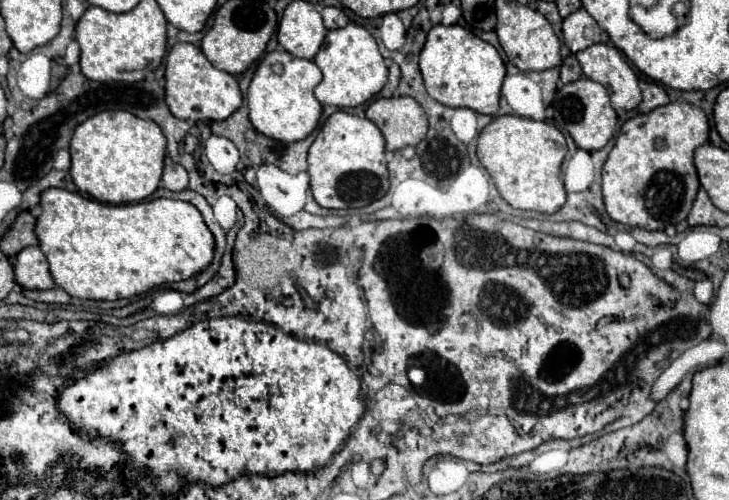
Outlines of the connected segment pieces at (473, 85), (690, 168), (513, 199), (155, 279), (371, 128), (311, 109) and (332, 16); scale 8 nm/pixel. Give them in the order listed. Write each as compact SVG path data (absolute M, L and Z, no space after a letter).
M435 25L425 41L419 57L419 67L425 79L427 93L447 107L467 107L483 115L495 115L499 109L501 85L505 79L505 65L499 51L463 29L461 25Z
M685 101L629 119L603 165L603 201L609 217L617 223L651 231L687 219L699 189L693 151L707 141L707 115Z
M519 115L493 119L479 135L477 157L493 177L499 195L515 209L555 213L565 203L561 179L561 161L567 153L565 137L545 121L533 121Z
M49 189L41 195L41 217L37 219L37 237L39 237L39 247L45 251L45 257L49 261L51 267L51 275L57 283L57 287L61 287L63 291L67 291L71 297L77 299L105 299L105 301L117 301L117 299L131 299L131 297L139 297L139 295L147 295L151 289L165 285L165 283L177 283L177 281L185 281L191 279L193 275L205 271L209 267L209 263L213 261L213 253L215 253L215 239L213 233L209 231L209 227L205 225L199 209L187 201L177 201L177 199L155 199L155 201L141 201L141 203L127 203L127 205L107 205L89 197L83 197L81 193L71 193L65 189Z
M337 111L317 133L309 149L311 193L321 207L327 209L361 209L381 199L389 189L389 173L385 161L385 139L377 125L369 119Z
M283 49L267 53L259 63L247 93L249 119L255 129L277 141L301 141L309 137L321 117L321 103L313 95L321 77L323 75L313 61L299 59Z
M323 7L321 17L323 17L327 29L339 29L339 27L345 27L349 23L347 15L337 7Z

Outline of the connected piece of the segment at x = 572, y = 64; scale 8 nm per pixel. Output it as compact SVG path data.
M569 55L561 65L561 81L571 83L571 81L577 81L581 77L583 77L583 71L581 71L579 61L575 59L575 55Z

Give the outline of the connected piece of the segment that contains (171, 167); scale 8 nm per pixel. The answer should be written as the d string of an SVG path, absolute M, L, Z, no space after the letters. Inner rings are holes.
M169 163L163 169L163 185L169 191L183 191L183 189L187 189L187 183L189 183L189 175L187 175L185 167L181 167L177 163Z

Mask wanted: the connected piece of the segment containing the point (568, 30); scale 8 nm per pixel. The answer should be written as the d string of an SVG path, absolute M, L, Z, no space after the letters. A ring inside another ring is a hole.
M581 7L577 9L573 15L569 15L565 21L563 21L563 41L565 45L571 49L571 53L577 53L581 49L587 49L589 45L593 45L593 41L587 41L583 37L583 29L591 25L595 31L599 31L599 25L597 21Z

